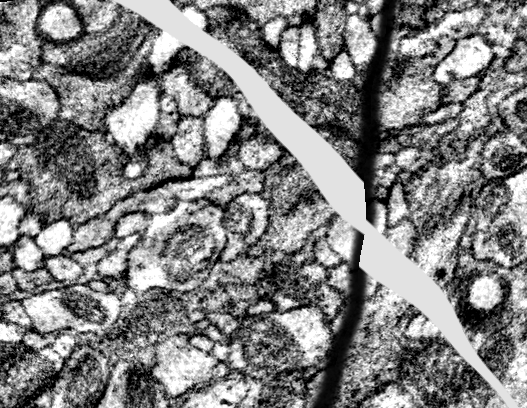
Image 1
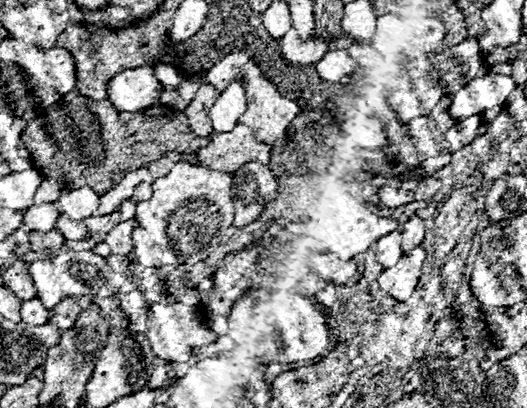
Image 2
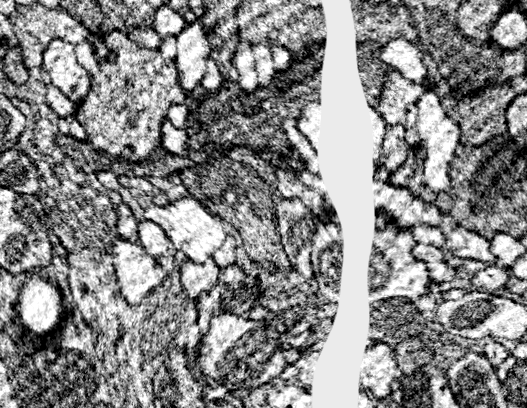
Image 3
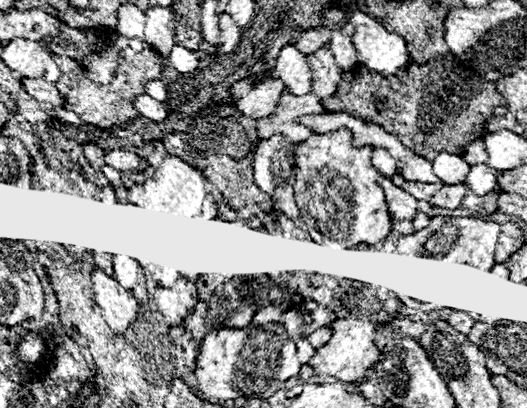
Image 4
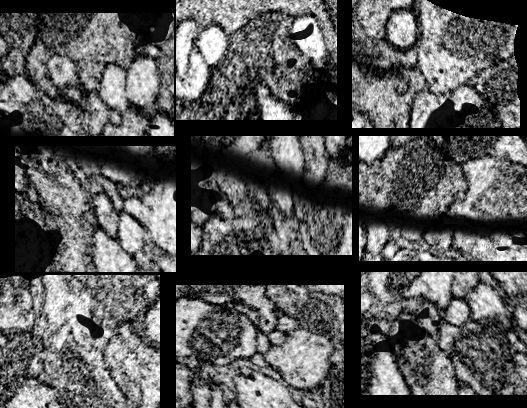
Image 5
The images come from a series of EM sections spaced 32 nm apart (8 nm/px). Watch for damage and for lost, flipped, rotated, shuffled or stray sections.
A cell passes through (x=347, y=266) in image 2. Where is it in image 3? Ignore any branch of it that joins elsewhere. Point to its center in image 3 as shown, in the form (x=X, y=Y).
(x=196, y=280)

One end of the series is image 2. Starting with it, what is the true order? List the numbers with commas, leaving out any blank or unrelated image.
2, 5, 4, 1, 3

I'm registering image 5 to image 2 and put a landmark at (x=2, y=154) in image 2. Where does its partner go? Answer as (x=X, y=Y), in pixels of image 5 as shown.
(x=478, y=197)

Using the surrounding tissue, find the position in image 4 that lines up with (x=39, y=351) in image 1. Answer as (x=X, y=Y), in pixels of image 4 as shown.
(x=488, y=326)

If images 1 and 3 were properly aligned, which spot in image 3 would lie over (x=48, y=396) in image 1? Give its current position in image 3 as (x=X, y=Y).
(x=510, y=405)

